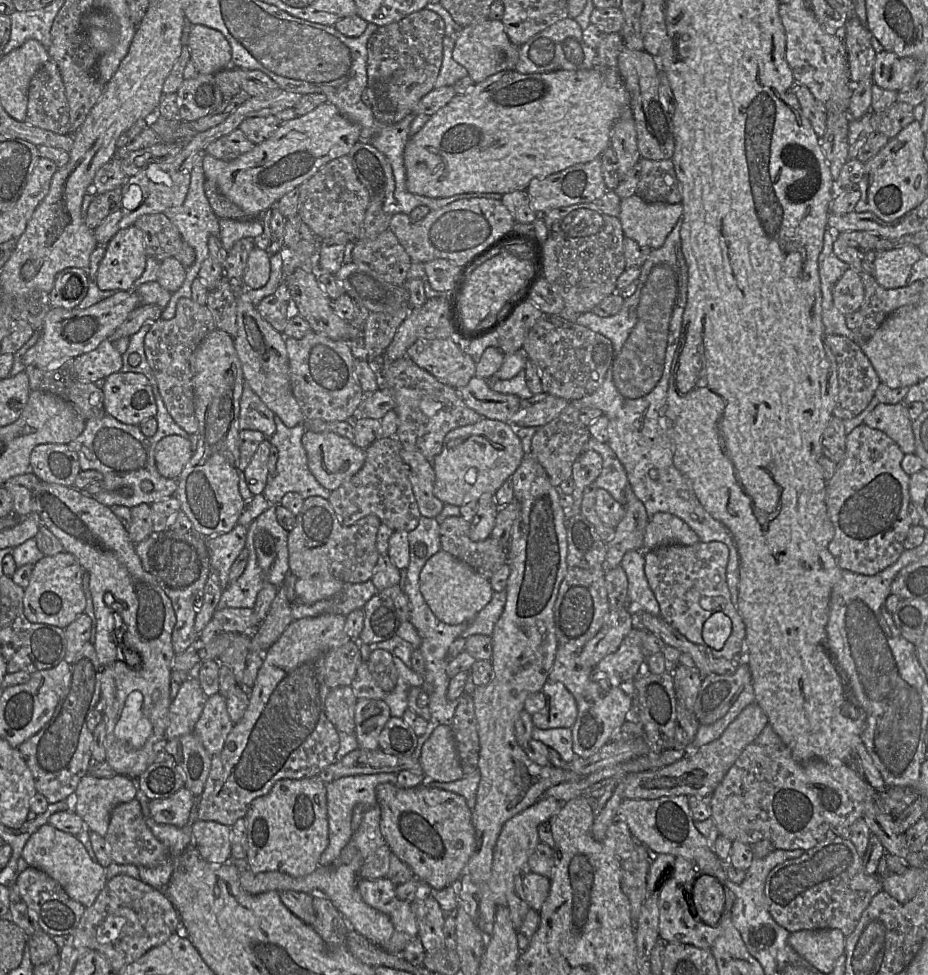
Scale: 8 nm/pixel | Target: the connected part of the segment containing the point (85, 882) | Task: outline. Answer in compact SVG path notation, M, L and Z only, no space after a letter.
M48 823L31 835L22 851L22 858L30 867L42 870L56 880L70 898L86 908L94 904L108 882L106 869L91 859L76 836L58 830Z

